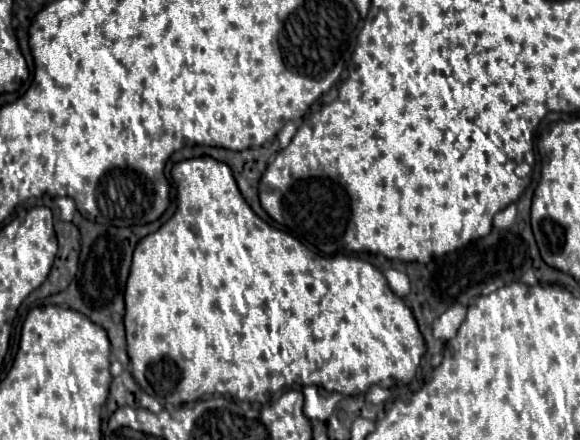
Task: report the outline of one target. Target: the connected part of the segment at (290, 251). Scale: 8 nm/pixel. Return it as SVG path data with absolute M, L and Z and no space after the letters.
M212 157L184 159L172 167L172 175L174 175L174 181L178 183L176 213L158 231L138 241L132 257L130 275L126 281L126 293L124 293L124 301L126 301L124 327L126 327L128 357L132 361L132 375L148 395L156 397L164 407L168 405L176 407L214 393L220 393L220 395L230 393L232 397L238 397L250 403L266 403L266 401L272 401L280 391L290 387L300 389L306 385L316 385L326 391L338 391L342 395L360 395L360 393L366 393L368 387L372 385L392 387L396 383L410 383L414 379L420 359L426 351L424 337L416 325L412 311L404 305L404 301L398 295L394 295L384 275L372 263L362 261L358 257L346 257L346 255L332 255L332 257L316 255L306 245L302 245L296 237L262 221L244 201L232 177L230 167L222 161L216 161Z

